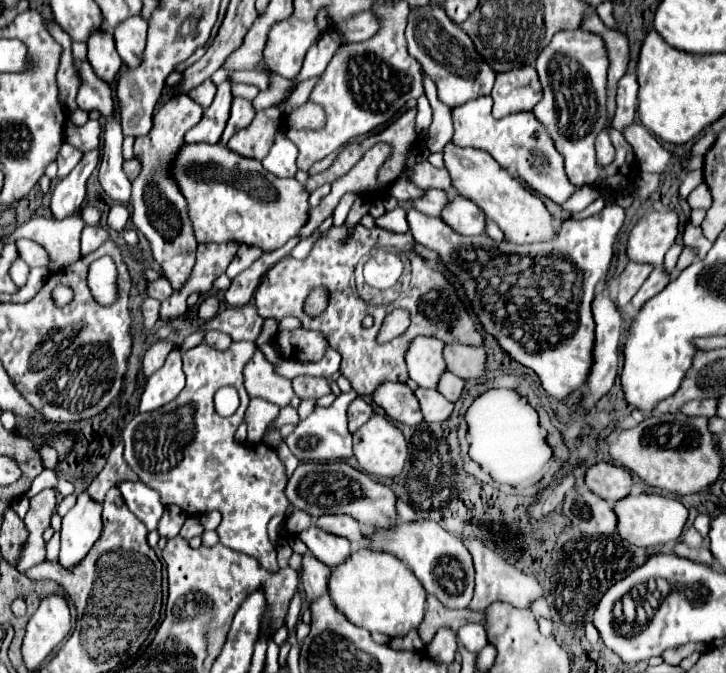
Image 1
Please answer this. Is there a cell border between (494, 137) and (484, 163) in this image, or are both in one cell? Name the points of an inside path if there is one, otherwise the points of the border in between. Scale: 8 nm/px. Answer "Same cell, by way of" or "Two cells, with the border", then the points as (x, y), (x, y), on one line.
Two cells, with the border (452, 141), (456, 146), (475, 148), (476, 150), (488, 152), (496, 162), (500, 163), (502, 168), (506, 169)

